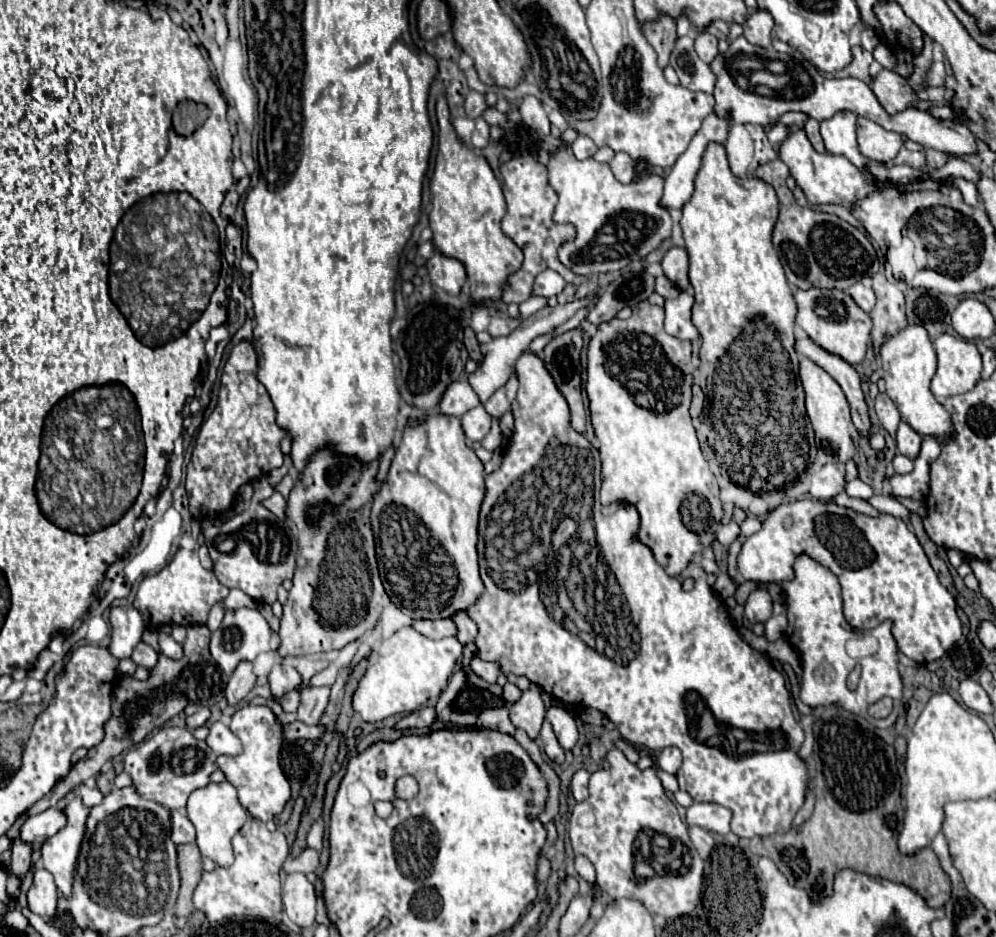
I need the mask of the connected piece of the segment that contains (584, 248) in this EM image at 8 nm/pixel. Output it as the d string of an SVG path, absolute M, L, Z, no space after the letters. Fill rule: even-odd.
M560 145L550 153L548 161L550 187L558 193L554 211L556 223L572 223L578 231L576 239L560 247L560 261L580 275L618 271L630 261L646 257L660 241L670 237L672 219L660 207L664 179L656 173L642 173L632 183L624 185L614 175L608 163L594 159L578 161L570 153L570 145Z

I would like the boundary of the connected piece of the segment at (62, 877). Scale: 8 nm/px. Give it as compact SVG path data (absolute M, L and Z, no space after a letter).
M76 797L64 807L64 811L68 815L68 825L42 845L42 863L44 863L44 869L54 875L56 887L66 897L70 897L80 843L84 839L86 817L90 809L82 803L82 799Z

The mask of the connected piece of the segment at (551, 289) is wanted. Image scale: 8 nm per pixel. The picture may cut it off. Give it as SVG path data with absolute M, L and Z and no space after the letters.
M546 269L546 271L542 271L542 273L536 277L536 283L534 283L534 295L552 297L552 295L562 293L564 287L566 287L564 277L562 277L560 273L552 271L552 269Z

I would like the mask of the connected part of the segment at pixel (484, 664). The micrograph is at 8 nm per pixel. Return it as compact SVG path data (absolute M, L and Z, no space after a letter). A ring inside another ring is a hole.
M474 657L472 659L472 671L488 683L496 683L496 677L500 673L500 663L498 661L484 661L480 657Z

